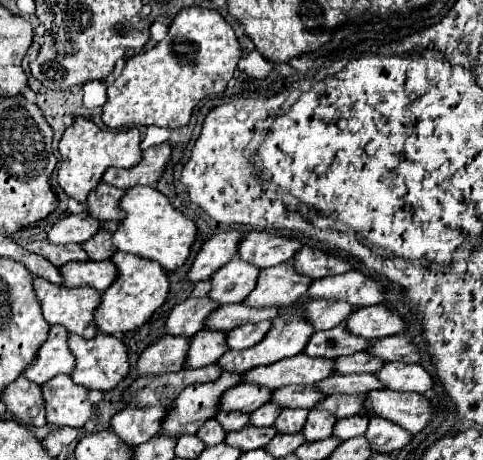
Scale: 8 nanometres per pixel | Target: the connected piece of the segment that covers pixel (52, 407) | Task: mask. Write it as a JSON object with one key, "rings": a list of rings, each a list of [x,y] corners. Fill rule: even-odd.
{"rings":[[[57,375],[43,387],[47,421],[59,427],[83,427],[95,413],[87,389],[73,383],[69,375]]]}

